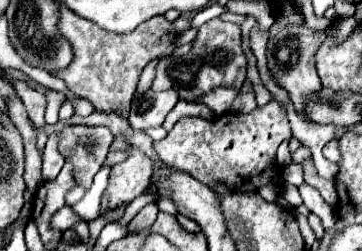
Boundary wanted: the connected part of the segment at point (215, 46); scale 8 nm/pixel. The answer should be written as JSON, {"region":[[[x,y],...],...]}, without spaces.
{"region":[[[214,18],[198,28],[198,34],[186,56],[160,58],[156,66],[156,78],[152,82],[152,90],[162,92],[174,88],[182,100],[194,102],[196,98],[208,94],[218,86],[240,88],[244,80],[246,80],[246,56],[240,46],[240,26]]]}

